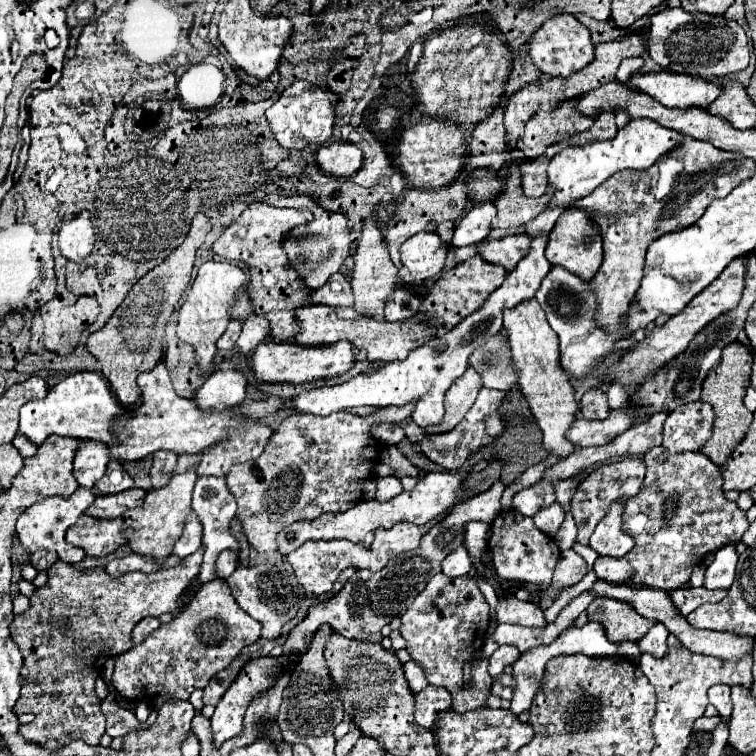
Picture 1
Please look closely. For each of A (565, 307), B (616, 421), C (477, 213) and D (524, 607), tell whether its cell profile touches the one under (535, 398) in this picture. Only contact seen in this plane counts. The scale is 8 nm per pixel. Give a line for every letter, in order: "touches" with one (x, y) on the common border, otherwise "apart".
A: touches (554, 333)
B: touches (567, 431)
C: apart
D: apart

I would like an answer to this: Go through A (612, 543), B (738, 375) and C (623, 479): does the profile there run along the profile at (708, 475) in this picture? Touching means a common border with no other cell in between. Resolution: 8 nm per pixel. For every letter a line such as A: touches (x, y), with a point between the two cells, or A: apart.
A: touches (625, 553)
B: touches (708, 458)
C: touches (643, 479)

